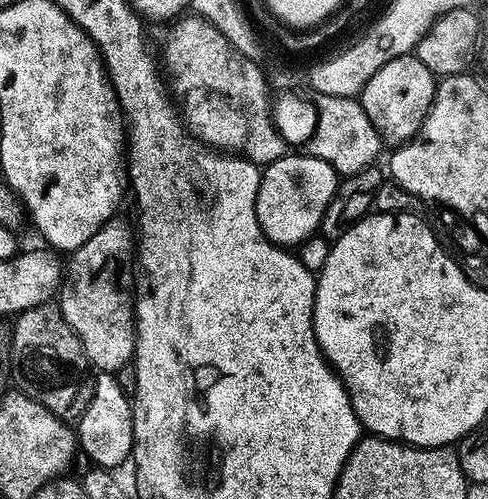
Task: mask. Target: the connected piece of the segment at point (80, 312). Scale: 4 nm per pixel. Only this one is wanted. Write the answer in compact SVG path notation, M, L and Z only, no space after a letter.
M111 219L104 223L104 227L100 227L100 231L96 231L96 235L92 235L92 239L88 239L88 243L84 243L79 249L73 250L69 254L69 259L64 265L64 276L61 286L56 294L56 304L58 310L64 315L64 319L68 323L68 327L72 327L72 331L80 339L80 343L84 347L84 355L88 355L91 366L95 370L103 373L116 374L125 370L127 366L134 360L134 319L132 316L132 293L130 297L130 229L124 222L119 219Z

